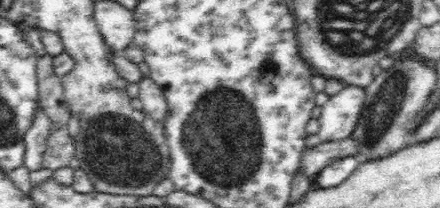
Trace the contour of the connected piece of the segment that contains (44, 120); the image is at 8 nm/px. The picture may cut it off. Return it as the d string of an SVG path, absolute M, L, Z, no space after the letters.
M37 107L33 122L24 136L24 166L30 171L43 168L42 162L46 152L47 137L50 135L50 118L47 113Z

